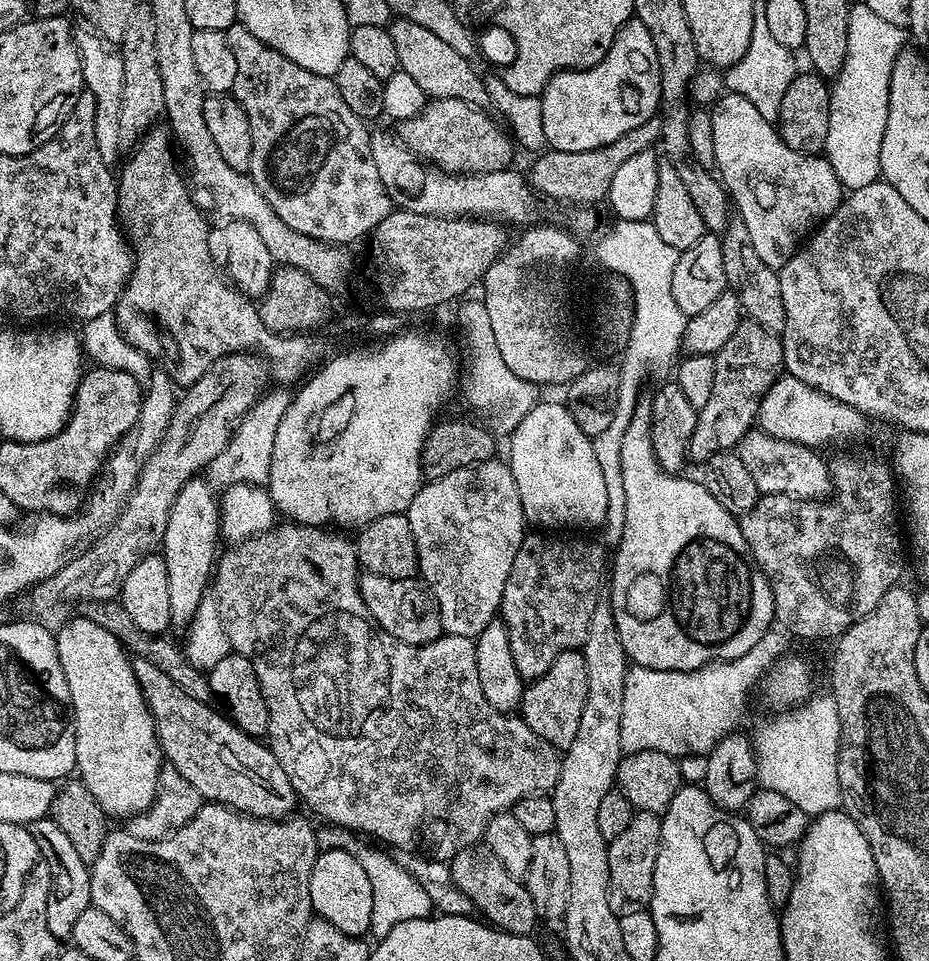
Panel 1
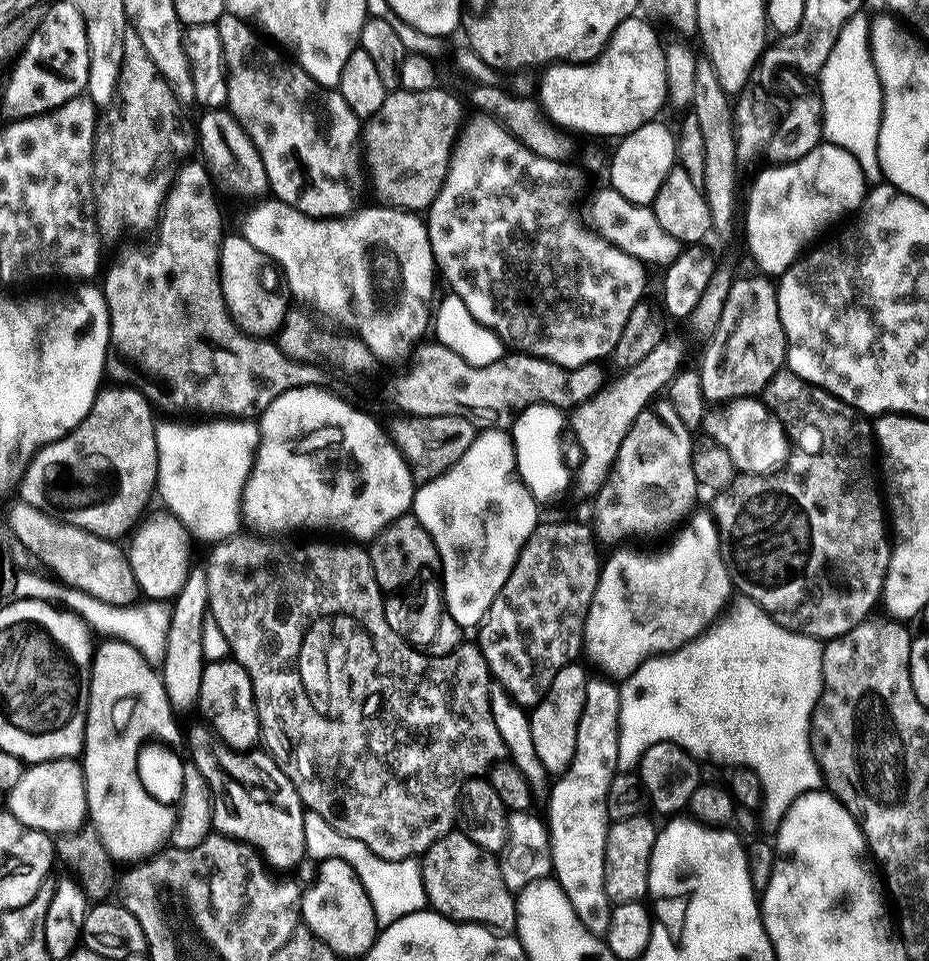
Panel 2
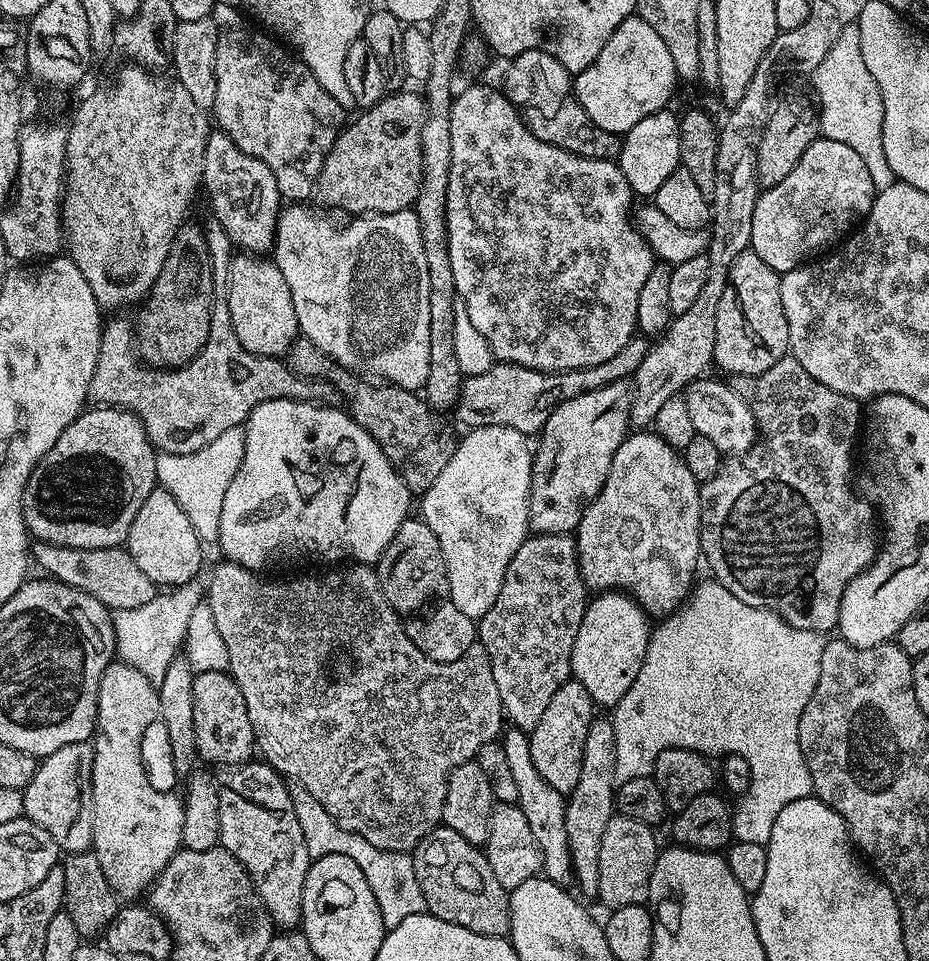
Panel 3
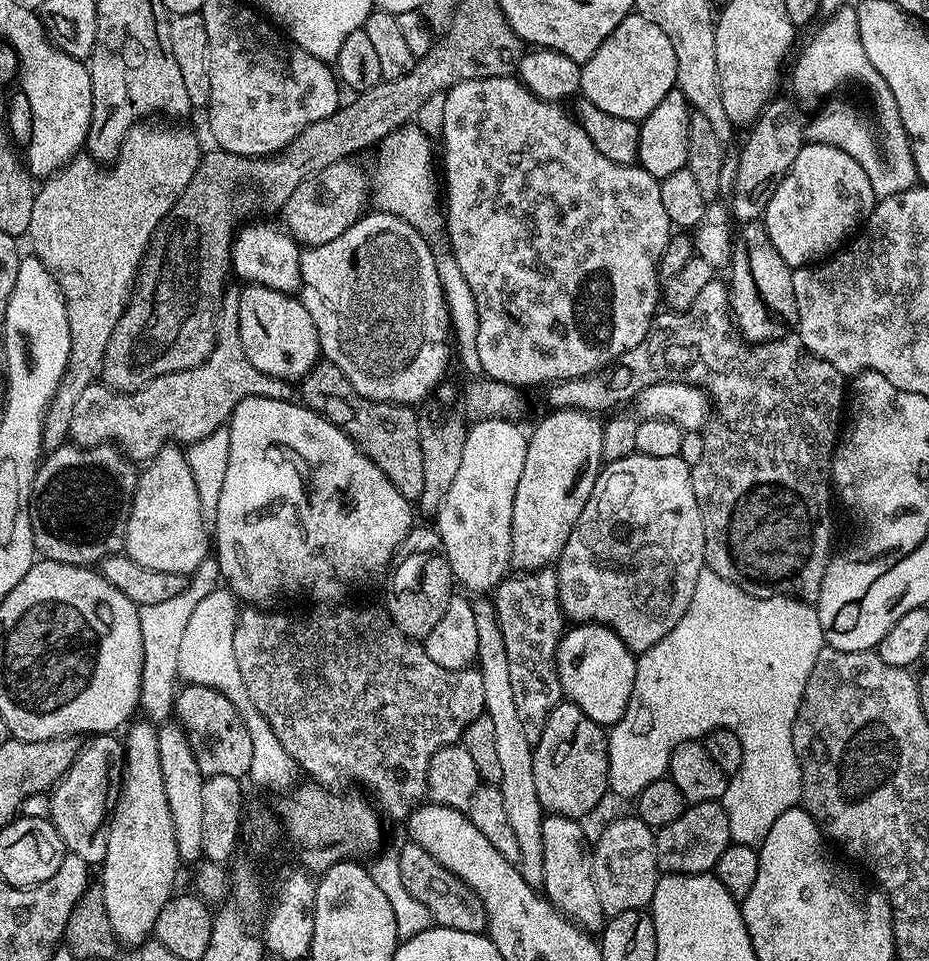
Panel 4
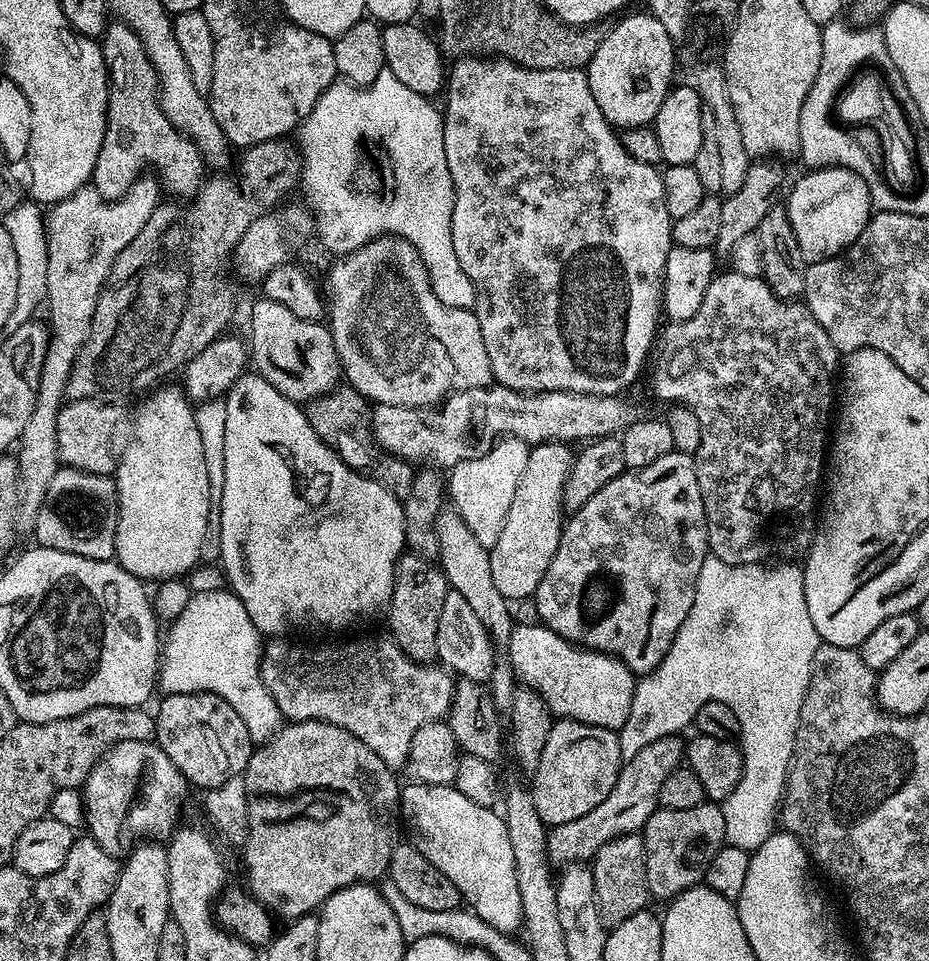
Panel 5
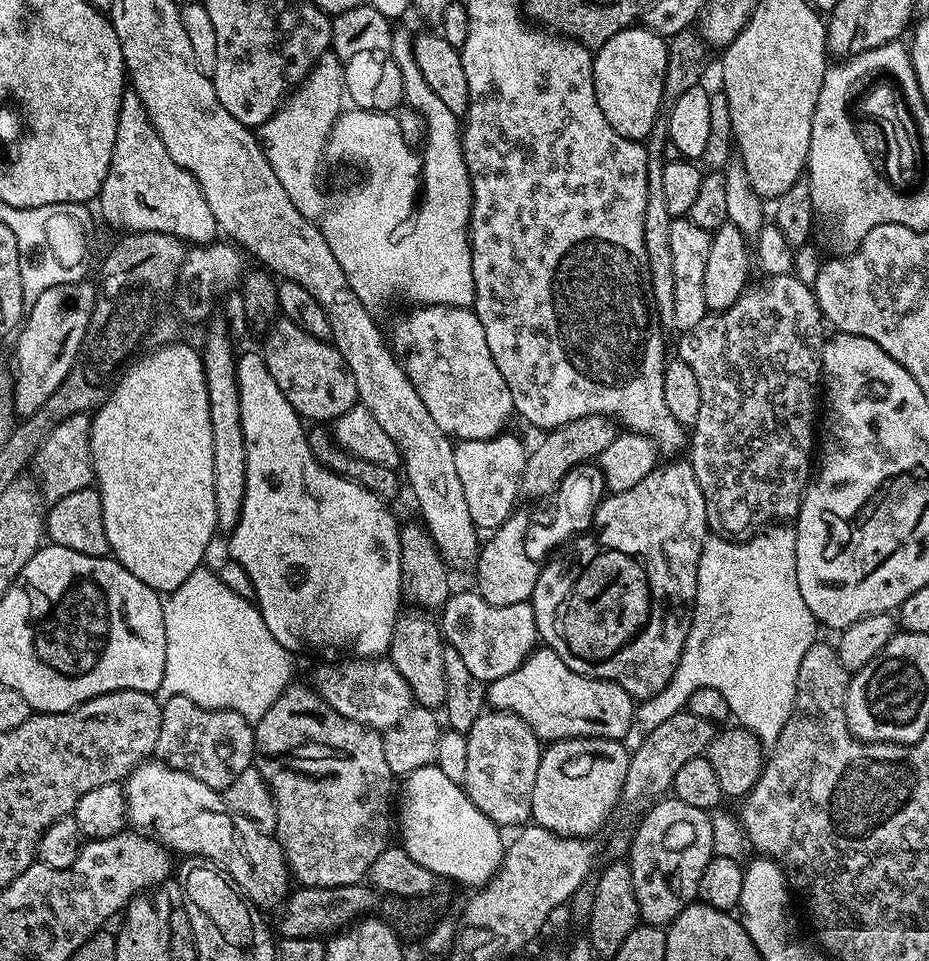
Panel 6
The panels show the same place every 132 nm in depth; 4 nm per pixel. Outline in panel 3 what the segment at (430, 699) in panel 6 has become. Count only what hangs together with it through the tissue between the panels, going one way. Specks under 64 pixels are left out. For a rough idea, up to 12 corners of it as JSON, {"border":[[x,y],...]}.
{"border":[[409,518],[378,561],[397,613],[447,593],[442,546]]}

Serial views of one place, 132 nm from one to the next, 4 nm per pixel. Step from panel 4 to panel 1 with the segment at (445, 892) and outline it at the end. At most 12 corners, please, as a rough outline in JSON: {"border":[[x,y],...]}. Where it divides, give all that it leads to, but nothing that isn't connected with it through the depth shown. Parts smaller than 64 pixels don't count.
{"border":[[461,847],[450,879],[491,927],[528,936],[528,889],[487,851]]}

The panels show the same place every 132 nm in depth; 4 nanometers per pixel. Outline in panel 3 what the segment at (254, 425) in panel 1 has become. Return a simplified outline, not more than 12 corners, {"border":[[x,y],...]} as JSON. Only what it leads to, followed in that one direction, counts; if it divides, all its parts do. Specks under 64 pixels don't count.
{"border":[[244,430],[187,456],[161,453],[159,485],[202,542],[219,537]]}

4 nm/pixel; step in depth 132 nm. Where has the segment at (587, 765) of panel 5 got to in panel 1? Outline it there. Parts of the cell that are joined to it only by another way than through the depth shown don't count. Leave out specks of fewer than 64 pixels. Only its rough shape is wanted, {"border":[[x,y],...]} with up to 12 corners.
{"border":[[583,651],[563,652],[525,687],[519,715],[567,750],[586,702]]}

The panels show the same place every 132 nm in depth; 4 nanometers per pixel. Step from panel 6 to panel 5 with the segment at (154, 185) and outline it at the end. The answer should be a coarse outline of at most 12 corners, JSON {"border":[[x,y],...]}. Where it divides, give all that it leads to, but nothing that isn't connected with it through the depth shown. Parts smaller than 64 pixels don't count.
{"border":[[109,23],[108,125],[91,187],[121,200],[149,164],[191,198],[206,157],[160,105],[134,30]]}

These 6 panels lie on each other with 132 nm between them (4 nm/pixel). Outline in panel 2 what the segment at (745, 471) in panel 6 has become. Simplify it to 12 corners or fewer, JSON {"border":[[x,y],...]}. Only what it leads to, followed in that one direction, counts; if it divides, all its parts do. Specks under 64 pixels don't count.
{"border":[[787,370],[762,399],[808,459],[710,512],[735,591],[827,642],[892,556],[874,424]]}

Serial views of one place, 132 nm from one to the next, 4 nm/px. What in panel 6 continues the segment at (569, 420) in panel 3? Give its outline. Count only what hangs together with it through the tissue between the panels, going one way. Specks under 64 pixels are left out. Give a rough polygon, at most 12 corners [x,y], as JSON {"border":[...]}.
{"border":[[513,511],[483,541],[475,591],[494,606],[531,601],[530,517]]}

